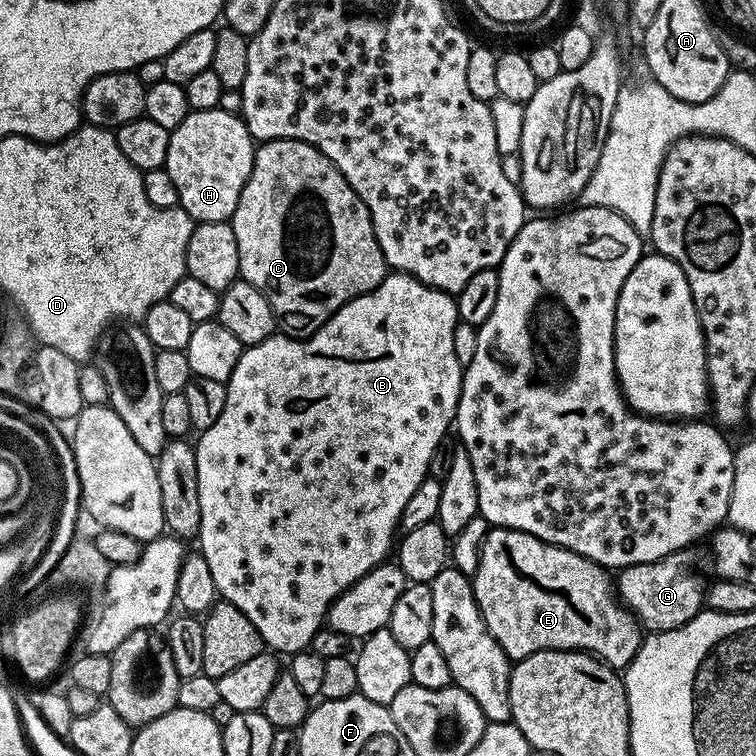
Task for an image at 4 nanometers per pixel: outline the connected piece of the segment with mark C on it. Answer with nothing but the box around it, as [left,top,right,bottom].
[230,140,386,338]

